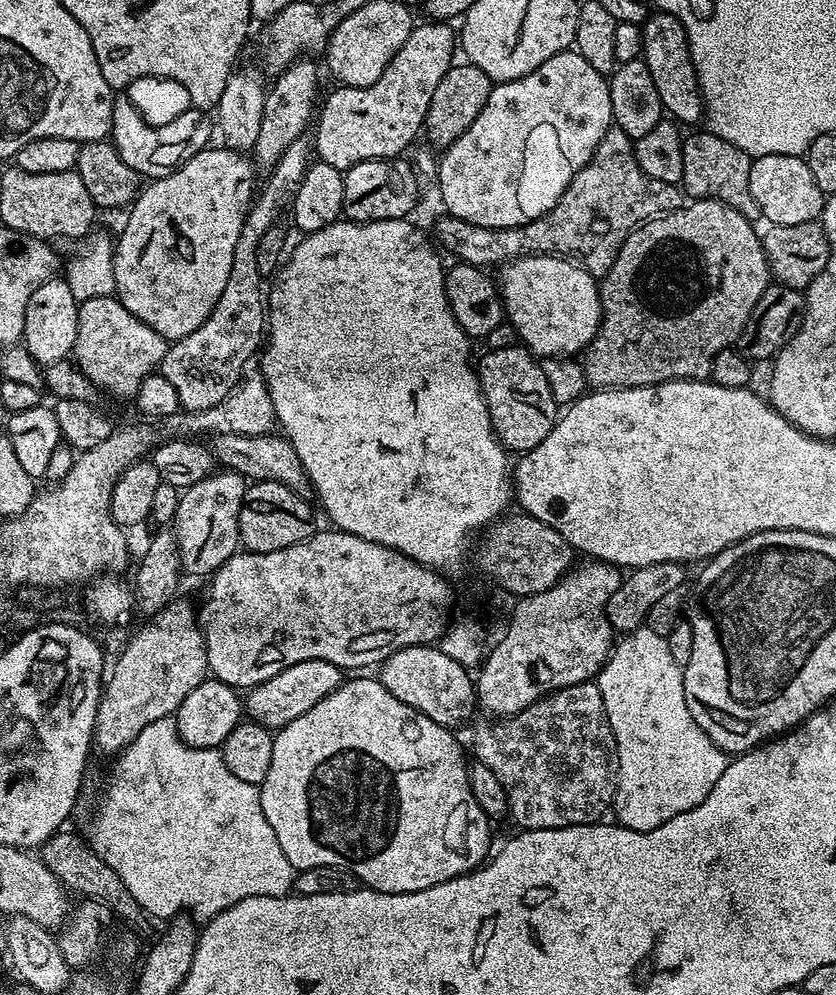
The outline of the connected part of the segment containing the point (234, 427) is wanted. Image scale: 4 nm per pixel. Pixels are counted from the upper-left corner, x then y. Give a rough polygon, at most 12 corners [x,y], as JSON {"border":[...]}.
{"border":[[249,371],[218,406],[166,424],[194,432],[269,435],[277,427],[263,375]]}

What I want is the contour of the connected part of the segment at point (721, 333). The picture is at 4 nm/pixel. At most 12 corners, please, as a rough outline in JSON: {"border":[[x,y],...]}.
{"border":[[721,200],[653,216],[600,285],[593,389],[711,377],[770,286]]}

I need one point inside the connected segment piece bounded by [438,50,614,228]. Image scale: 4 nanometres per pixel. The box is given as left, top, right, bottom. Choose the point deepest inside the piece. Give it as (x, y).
(565, 103)

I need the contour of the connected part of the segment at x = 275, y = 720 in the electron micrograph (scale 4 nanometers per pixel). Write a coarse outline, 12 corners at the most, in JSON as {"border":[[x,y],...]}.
{"border":[[298,662],[247,689],[246,712],[286,727],[342,683],[330,662]]}

